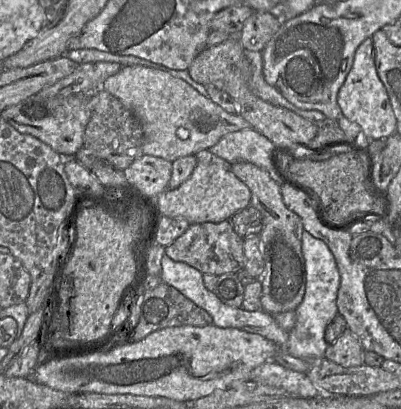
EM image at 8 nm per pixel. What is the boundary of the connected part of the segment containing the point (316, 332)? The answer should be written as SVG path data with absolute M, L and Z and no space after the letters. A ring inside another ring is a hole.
M306 230L302 232L301 249L305 261L305 292L302 302L295 311L282 312L273 315L273 317L289 335L286 343L287 353L303 360L320 361L325 358L325 352L329 345L325 340L326 327L339 314L337 296L340 273L327 244L313 237Z

